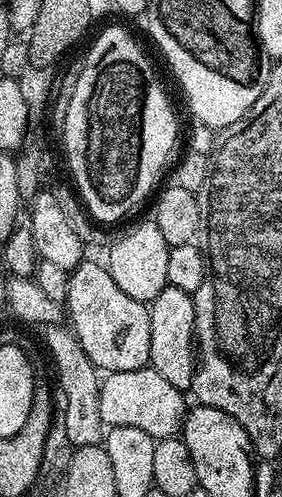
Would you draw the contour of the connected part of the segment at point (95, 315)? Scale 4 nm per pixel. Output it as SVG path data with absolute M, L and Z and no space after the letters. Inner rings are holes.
M85 259L78 268L68 274L68 299L66 302L66 317L69 317L70 328L75 333L78 343L82 343L82 351L96 365L97 370L105 374L118 371L134 371L145 368L150 361L150 315L149 306L138 299L130 299L118 283L110 275L110 271L100 262Z

